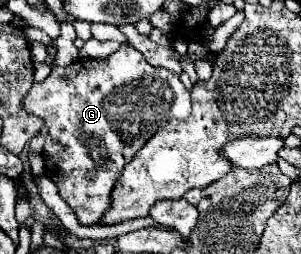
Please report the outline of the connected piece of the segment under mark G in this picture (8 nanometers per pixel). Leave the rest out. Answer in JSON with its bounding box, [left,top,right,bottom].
[26,44,190,225]

